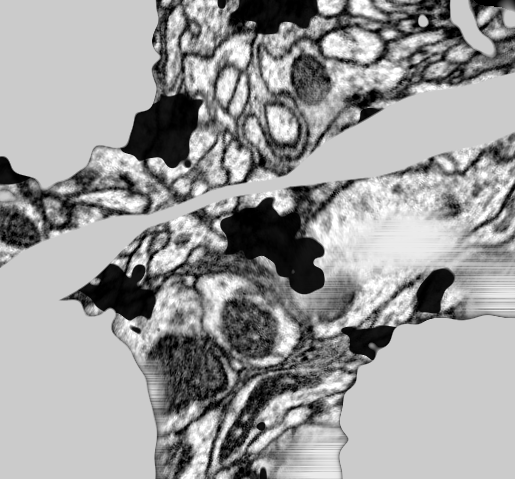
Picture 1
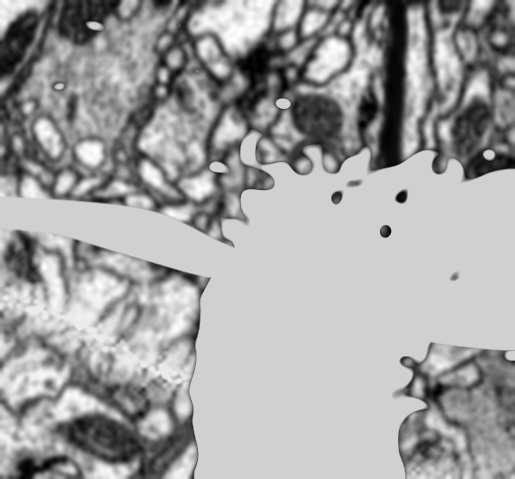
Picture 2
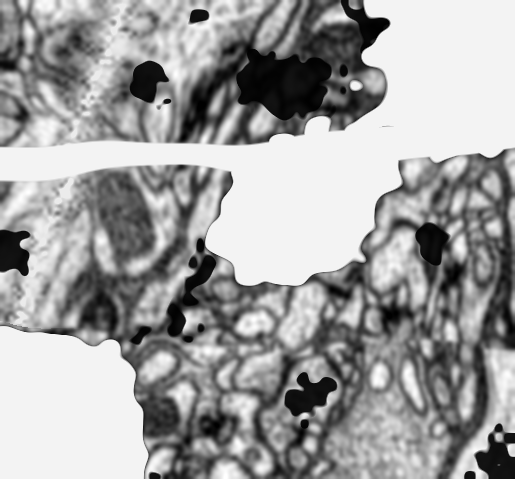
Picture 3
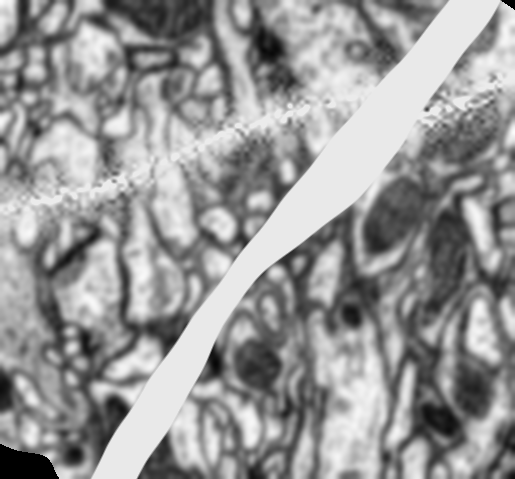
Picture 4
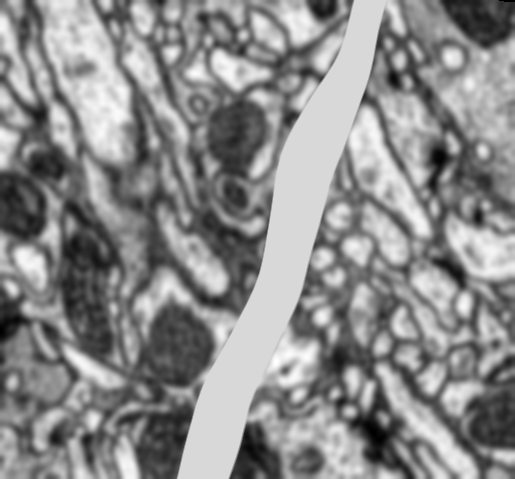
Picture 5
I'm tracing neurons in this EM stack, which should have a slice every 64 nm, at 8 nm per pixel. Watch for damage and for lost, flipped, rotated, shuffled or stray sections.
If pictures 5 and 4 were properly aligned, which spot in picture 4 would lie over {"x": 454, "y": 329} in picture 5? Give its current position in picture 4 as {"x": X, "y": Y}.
{"x": 139, "y": 109}

